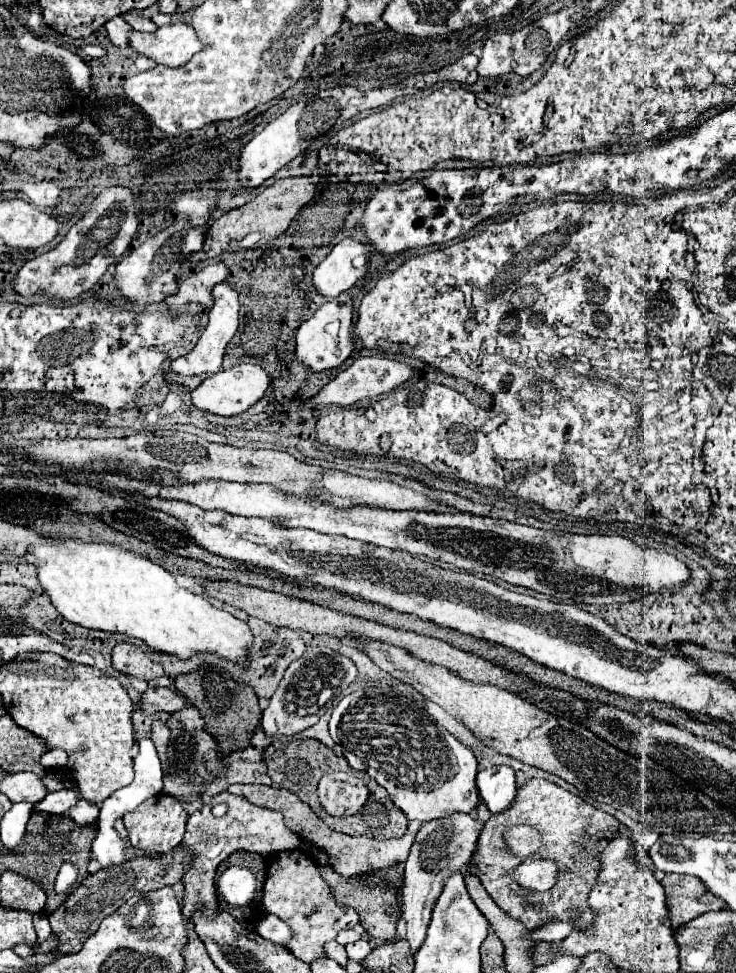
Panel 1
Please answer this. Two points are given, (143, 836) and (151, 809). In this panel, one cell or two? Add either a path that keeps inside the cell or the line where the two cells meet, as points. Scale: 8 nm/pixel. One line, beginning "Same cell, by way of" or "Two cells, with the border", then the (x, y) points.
Same cell, by way of (149, 823)

